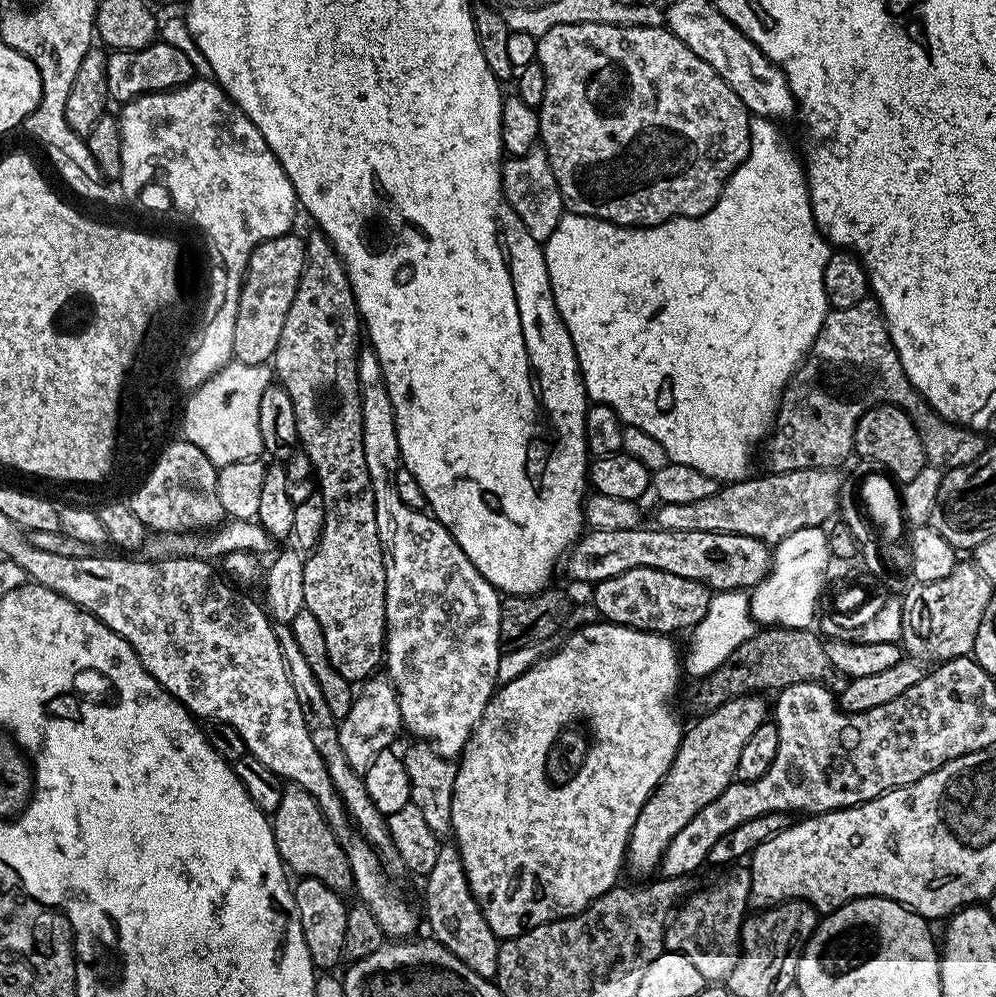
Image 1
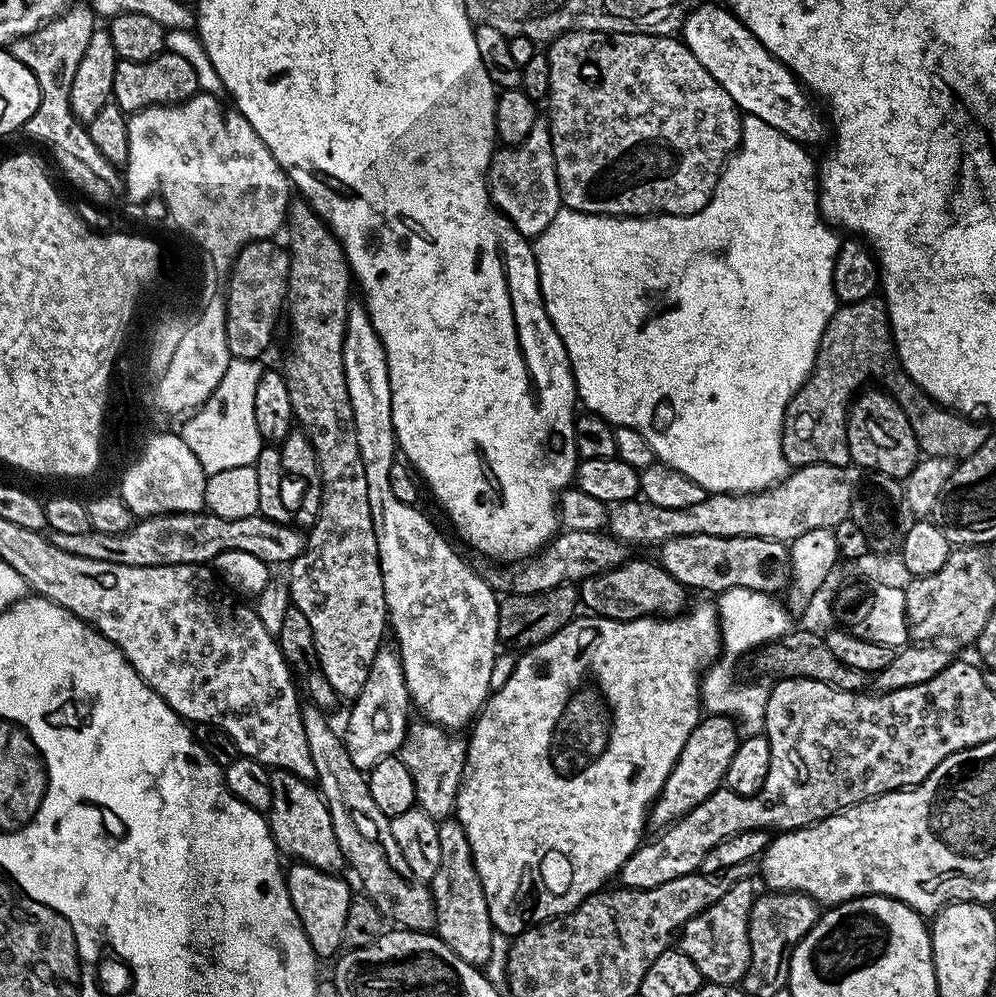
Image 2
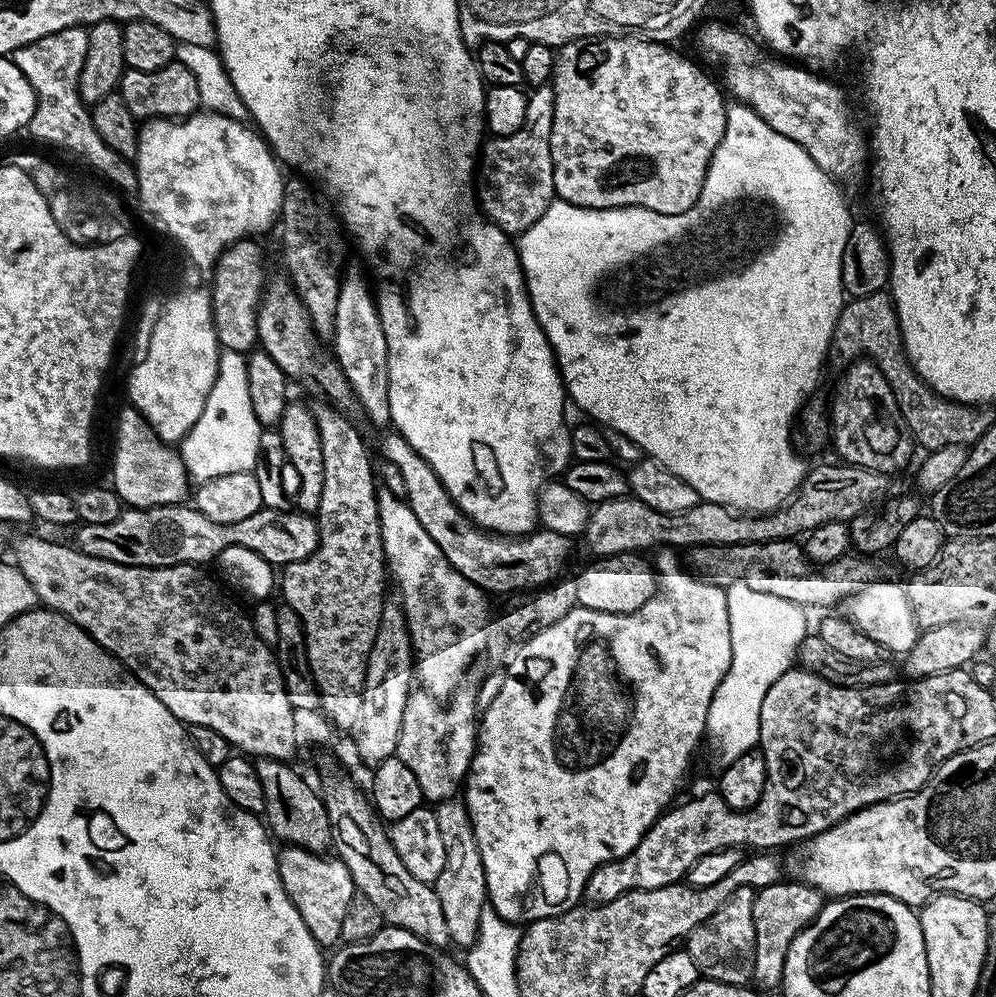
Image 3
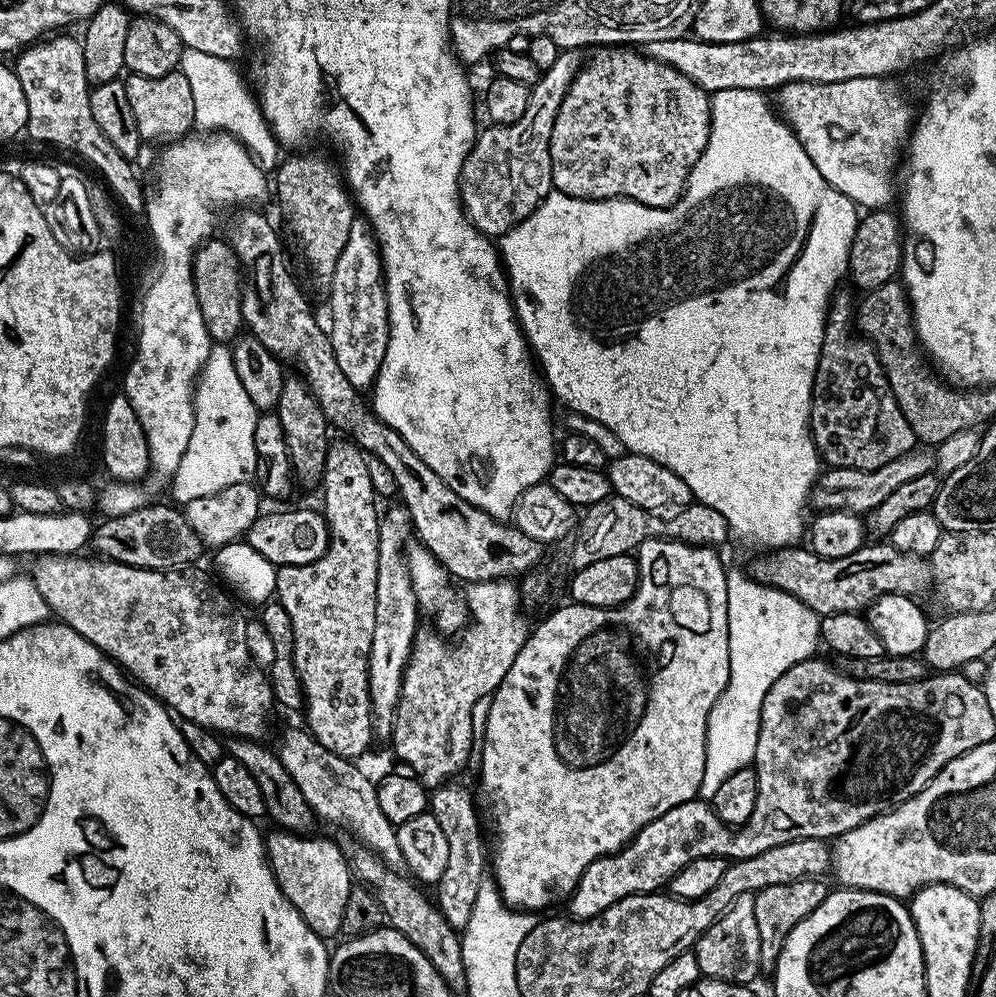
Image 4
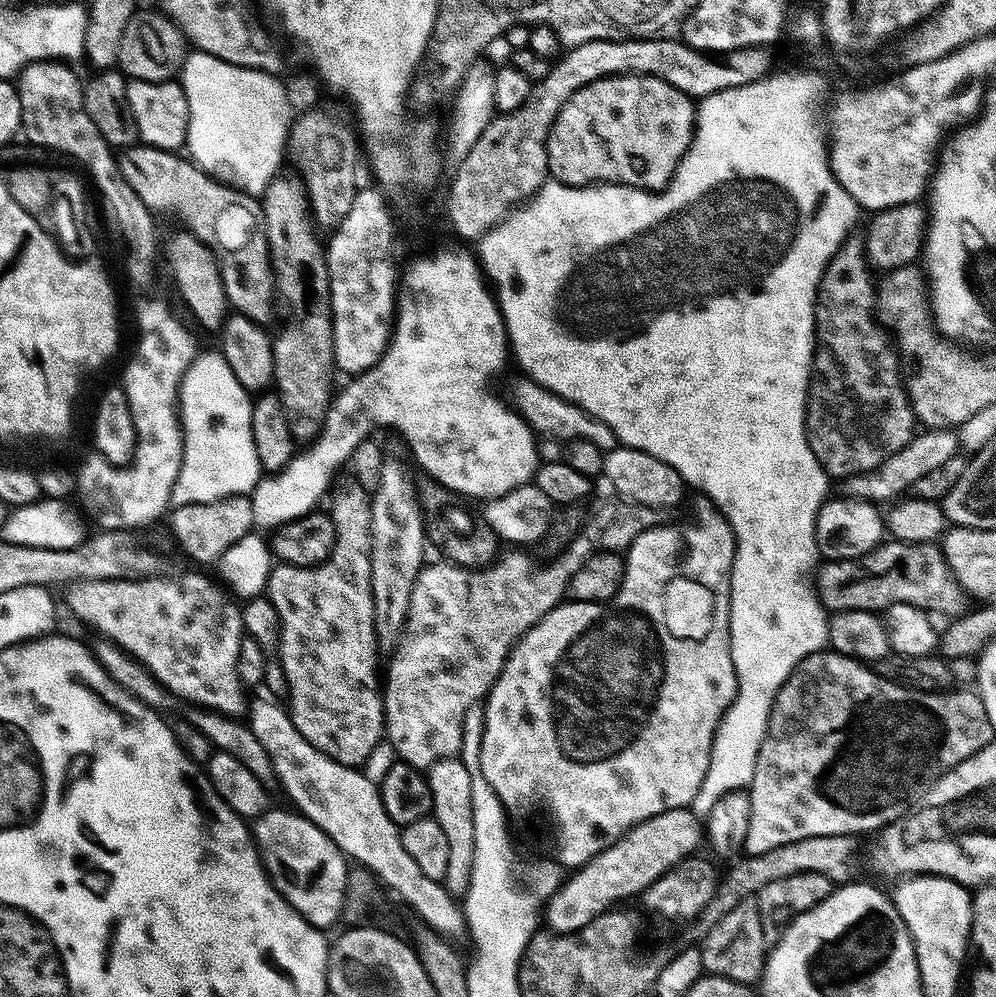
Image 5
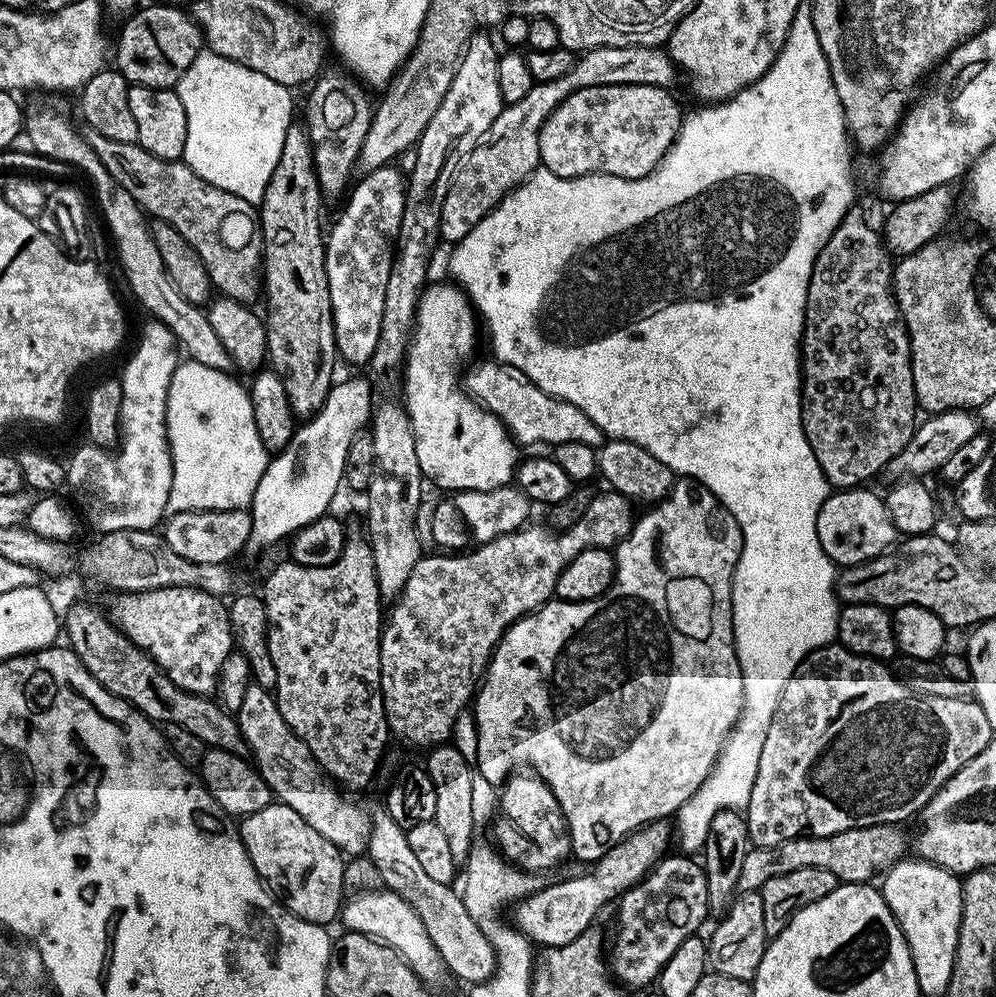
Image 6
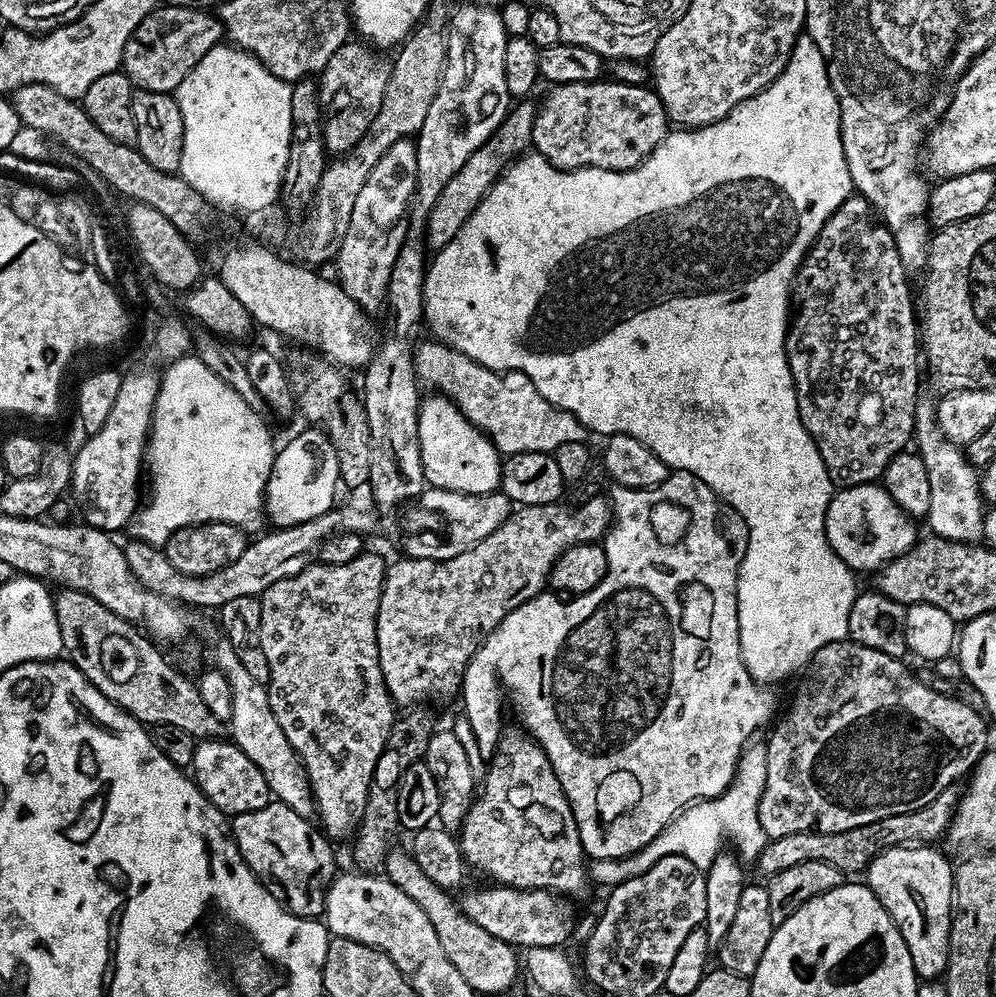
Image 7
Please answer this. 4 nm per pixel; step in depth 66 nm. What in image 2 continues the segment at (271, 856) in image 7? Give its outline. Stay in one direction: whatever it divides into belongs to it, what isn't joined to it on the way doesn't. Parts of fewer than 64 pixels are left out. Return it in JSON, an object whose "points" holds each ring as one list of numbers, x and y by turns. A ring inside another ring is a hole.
{"points":[[299,862,291,866,293,868,286,872,288,903,296,912,297,921,304,931,304,939,310,942,316,957,335,957,345,947,346,910,350,910,353,889,348,889,347,882,343,880,345,877,335,872,323,872]]}

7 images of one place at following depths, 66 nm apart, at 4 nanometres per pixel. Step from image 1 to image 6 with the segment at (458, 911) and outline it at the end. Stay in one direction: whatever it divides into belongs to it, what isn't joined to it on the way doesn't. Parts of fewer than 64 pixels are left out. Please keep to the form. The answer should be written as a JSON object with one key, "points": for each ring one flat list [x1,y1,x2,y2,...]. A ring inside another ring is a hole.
{"points":[[451,742,440,744,427,753,426,767,430,774,430,782,434,782,434,822,438,830,446,838,450,846,450,854,454,854,454,862,460,866,468,859,468,851,472,849,474,837,478,826,474,822,472,808,472,773,473,765,462,758,456,745]]}

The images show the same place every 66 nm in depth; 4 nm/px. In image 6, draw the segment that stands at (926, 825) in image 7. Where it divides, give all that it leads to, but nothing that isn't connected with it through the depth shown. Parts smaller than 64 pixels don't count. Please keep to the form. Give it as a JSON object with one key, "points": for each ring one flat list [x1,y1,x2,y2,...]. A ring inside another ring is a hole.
{"points":[[875,824,874,826,858,826,850,830,842,830,829,836,799,836,786,842,778,842,778,846,769,848,749,847,746,862,742,866,742,878,738,878,740,892,758,892,770,878,778,878,778,874,791,874,793,870,803,870,806,866,818,866,821,870,830,870,839,878,841,884,867,884,872,875,883,874,899,860,905,859,910,848,910,832,900,824]]}

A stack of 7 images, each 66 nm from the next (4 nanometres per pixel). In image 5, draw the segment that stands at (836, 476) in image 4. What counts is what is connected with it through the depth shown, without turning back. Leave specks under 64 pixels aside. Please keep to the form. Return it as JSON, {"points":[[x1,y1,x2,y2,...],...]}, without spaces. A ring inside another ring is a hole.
{"points":[[946,428,921,431,919,434,913,435,912,441,906,446,902,446,902,450,898,450,898,454,890,454,890,458,886,458,886,462,882,462,882,466,869,472,859,472,853,476,843,477,843,495,850,500,865,500,866,503,877,506,895,502,914,486,918,478,925,477,930,470,937,469,938,466,949,461,951,456,957,455,957,452,958,443,955,431]]}

